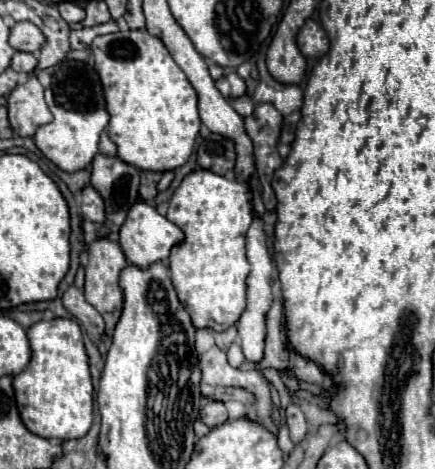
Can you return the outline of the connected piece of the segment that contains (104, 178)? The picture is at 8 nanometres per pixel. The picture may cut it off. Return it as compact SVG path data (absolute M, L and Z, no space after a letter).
M97 155L93 159L93 171L91 171L91 187L97 189L105 201L105 221L101 225L101 229L97 231L97 237L111 237L113 233L117 233L117 229L123 225L127 211L131 209L131 205L139 199L139 169L131 167L127 163L123 163L119 157L105 157L105 155Z

